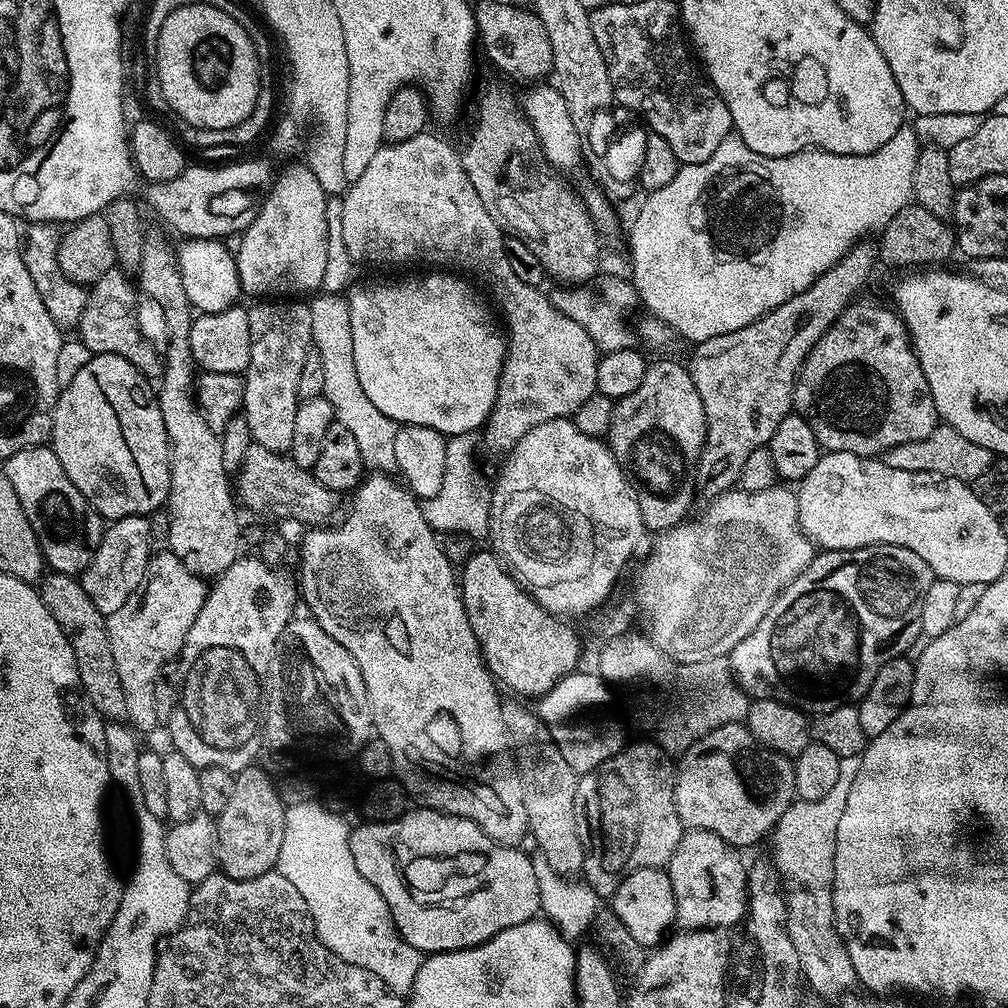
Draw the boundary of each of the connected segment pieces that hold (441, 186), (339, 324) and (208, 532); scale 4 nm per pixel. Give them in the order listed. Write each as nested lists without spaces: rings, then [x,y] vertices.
[[[428,130],[406,142],[385,143],[365,159],[356,179],[344,192],[339,207],[342,210],[342,238],[346,242],[346,254],[350,254],[357,265],[432,264],[428,266],[455,270],[469,277],[477,276],[488,287],[487,295],[496,299],[495,307],[498,312],[500,307],[499,315],[506,329],[506,351],[496,404],[482,429],[483,447],[485,444],[492,452],[507,454],[522,437],[534,430],[534,426],[575,417],[586,398],[596,393],[598,362],[602,355],[600,349],[583,326],[552,305],[547,291],[544,293],[540,288],[526,286],[526,282],[521,282],[514,275],[514,270],[510,270],[504,249],[506,237],[494,218],[490,218],[490,210],[482,206],[482,198],[478,198],[470,178],[466,178],[457,145],[447,144],[440,136],[431,136]]]
[[[322,292],[311,299],[309,308],[313,349],[322,357],[325,376],[324,396],[332,406],[335,421],[346,426],[350,434],[357,439],[367,469],[382,474],[393,473],[397,469],[394,441],[400,426],[395,420],[382,414],[362,390],[354,367],[353,331],[347,297],[341,293]]]
[[[145,235],[138,275],[136,321],[164,362],[164,375],[158,381],[158,399],[172,462],[166,505],[167,547],[197,576],[215,578],[238,559],[238,500],[230,483],[230,473],[222,466],[220,437],[210,430],[210,426],[206,426],[206,420],[196,404],[194,389],[198,369],[190,350],[190,326],[194,312],[186,298],[186,289],[182,287],[173,245],[168,245],[160,236]]]

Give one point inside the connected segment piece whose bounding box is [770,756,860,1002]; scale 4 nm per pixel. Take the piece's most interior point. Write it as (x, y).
(803, 840)

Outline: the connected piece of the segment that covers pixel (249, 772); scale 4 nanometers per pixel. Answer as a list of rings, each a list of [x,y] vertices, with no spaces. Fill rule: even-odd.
[[[253,762],[235,773],[234,795],[230,797],[226,810],[222,810],[216,817],[216,863],[224,875],[239,880],[258,878],[273,871],[278,862],[278,854],[282,854],[286,804],[281,789],[276,789],[271,774],[258,765],[259,763]]]

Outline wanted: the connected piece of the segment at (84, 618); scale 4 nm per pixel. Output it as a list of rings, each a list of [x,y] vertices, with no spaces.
[[[49,571],[39,581],[38,591],[46,610],[54,614],[54,622],[62,626],[70,646],[74,650],[74,662],[78,666],[78,678],[84,688],[84,695],[95,704],[97,712],[105,719],[120,720],[127,715],[125,694],[118,678],[114,654],[111,653],[108,622],[98,606],[90,602],[90,594],[82,587],[76,576]]]

